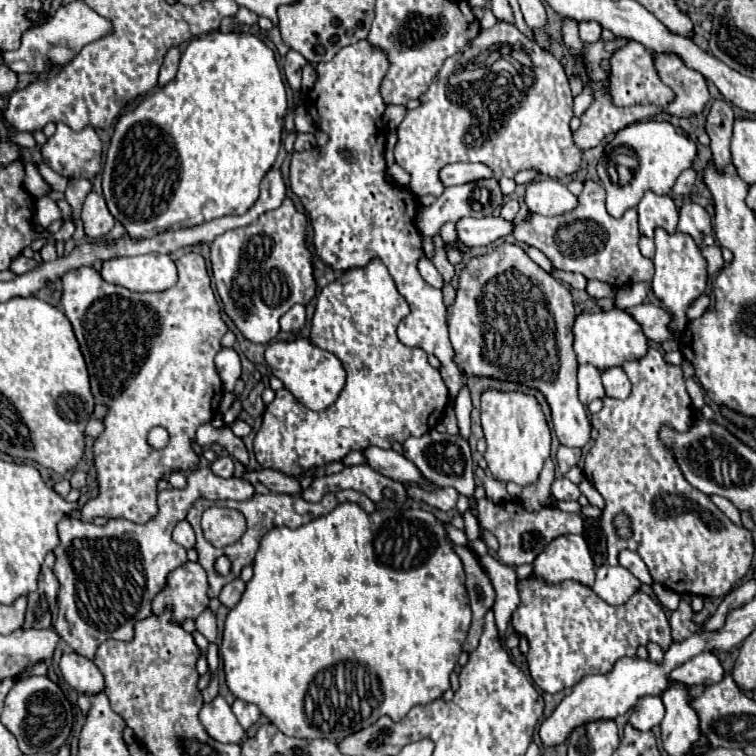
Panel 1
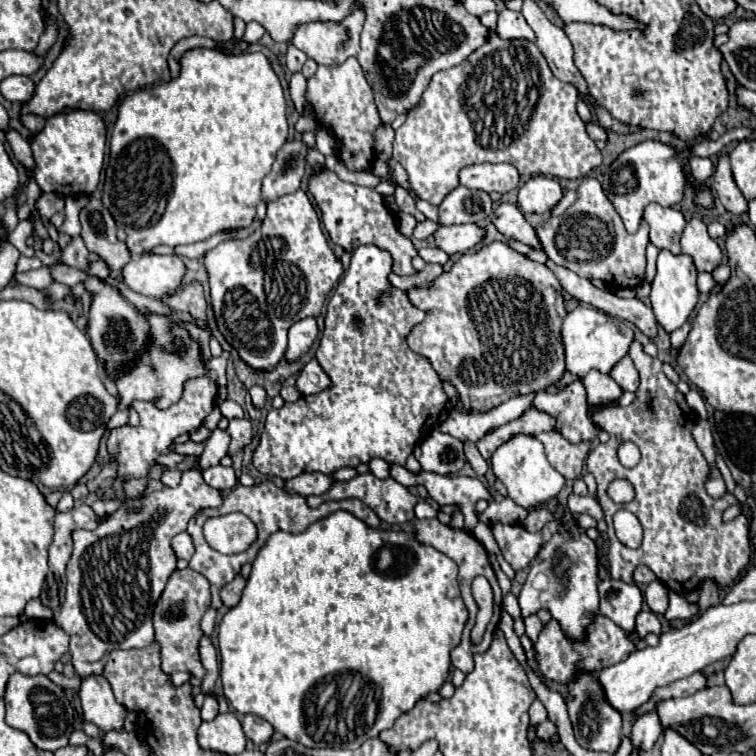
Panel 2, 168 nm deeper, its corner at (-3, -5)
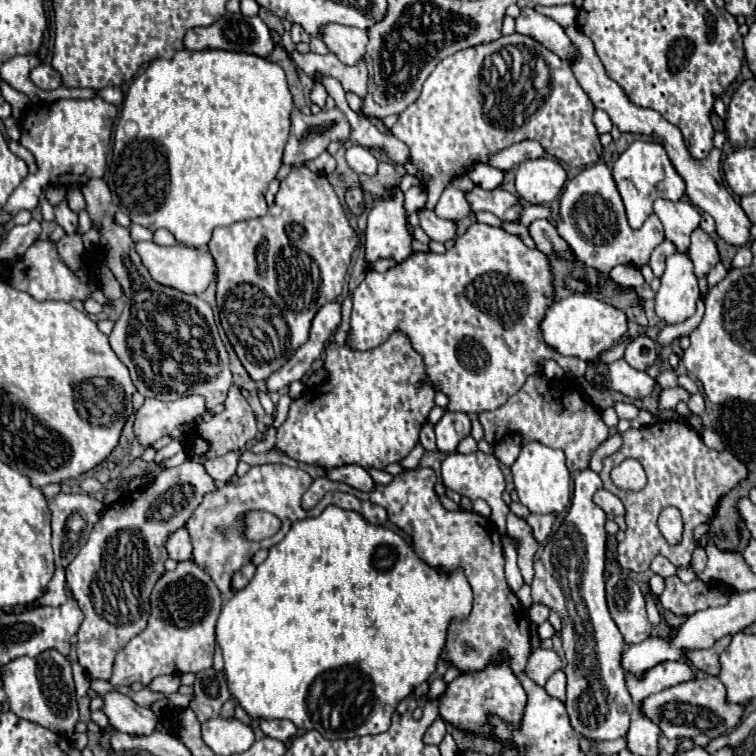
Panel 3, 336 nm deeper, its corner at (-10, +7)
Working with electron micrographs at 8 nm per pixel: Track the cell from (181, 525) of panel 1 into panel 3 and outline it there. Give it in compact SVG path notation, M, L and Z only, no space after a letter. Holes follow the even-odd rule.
M186 526L178 528L170 538L168 538L168 556L172 560L190 560L192 558L192 540L190 540L190 534L186 530Z

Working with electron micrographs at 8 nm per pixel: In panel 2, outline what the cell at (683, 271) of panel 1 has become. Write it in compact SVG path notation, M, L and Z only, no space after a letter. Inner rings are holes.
M661 250L659 258L657 258L657 276L651 284L649 298L651 298L651 308L655 312L657 324L663 326L667 332L681 328L687 322L689 314L693 312L697 298L699 298L695 282L697 282L697 270L689 256L685 256L685 254L673 256L669 250Z

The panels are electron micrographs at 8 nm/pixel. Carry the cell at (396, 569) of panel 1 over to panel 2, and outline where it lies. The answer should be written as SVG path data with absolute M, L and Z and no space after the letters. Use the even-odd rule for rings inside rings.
M333 512L329 514L327 518L321 518L317 520L315 524L311 524L305 532L299 532L299 534L291 534L291 532L275 532L271 534L271 538L267 540L267 544L261 548L259 556L255 558L253 562L253 570L251 570L251 576L247 580L247 586L243 590L243 596L239 600L239 604L235 608L229 608L229 612L223 616L221 624L219 624L219 654L221 654L221 682L223 682L223 692L225 692L225 698L227 702L235 708L237 714L255 714L255 716L261 716L263 720L267 720L269 724L273 724L275 732L289 738L289 740L295 740L307 748L359 748L365 740L369 738L375 738L379 736L379 732L383 730L389 730L393 726L393 722L403 714L403 712L409 712L417 700L425 698L429 692L437 692L441 688L441 684L445 682L447 674L449 674L449 652L461 642L461 632L463 632L463 626L467 622L467 608L461 600L461 594L459 594L459 582L457 582L457 564L453 560L449 560L449 556L437 552L435 548L431 546L425 546L425 544L419 544L415 540L413 534L407 534L407 532L395 532L395 530L375 530L375 528L369 528L365 522L357 520L353 514L349 512Z

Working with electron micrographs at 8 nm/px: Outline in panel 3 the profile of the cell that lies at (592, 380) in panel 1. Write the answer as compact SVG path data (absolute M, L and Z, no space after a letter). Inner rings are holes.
M616 360L608 366L608 388L622 392L624 396L630 398L644 398L652 392L654 380L644 374L634 370L632 366L628 366L624 360Z

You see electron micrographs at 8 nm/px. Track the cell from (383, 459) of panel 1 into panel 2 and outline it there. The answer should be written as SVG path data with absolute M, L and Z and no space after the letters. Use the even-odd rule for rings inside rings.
M391 466L391 478L395 478L403 486L423 484L427 488L429 496L441 506L457 504L459 510L463 512L465 526L469 532L479 522L479 518L475 514L475 504L479 500L493 502L493 496L483 486L483 482L477 478L469 478L469 476L441 476L441 474L433 474L433 472L411 474L403 466Z

